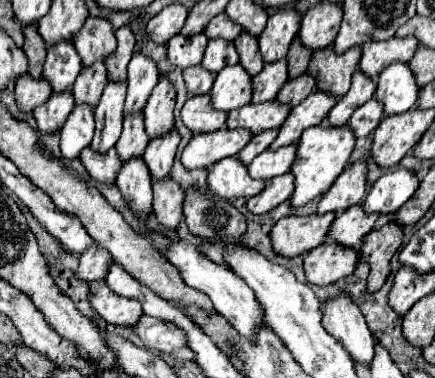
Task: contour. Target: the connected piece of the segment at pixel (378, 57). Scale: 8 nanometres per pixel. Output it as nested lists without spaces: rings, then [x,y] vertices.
[[[414,36],[406,38],[390,38],[382,42],[366,42],[362,46],[362,60],[360,60],[360,72],[364,72],[368,78],[376,80],[382,68],[386,64],[392,64],[394,60],[402,60],[404,64],[410,62],[418,48],[418,40]]]

